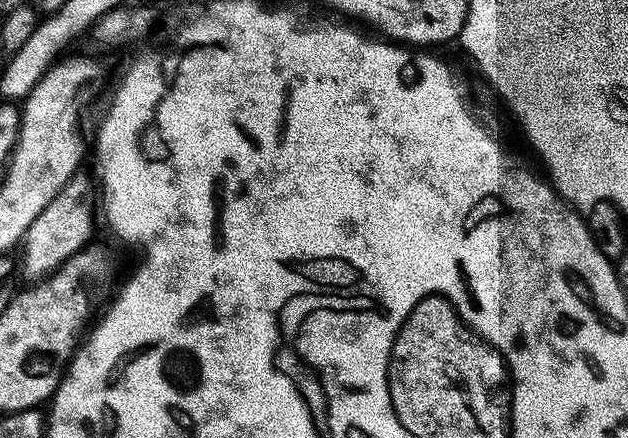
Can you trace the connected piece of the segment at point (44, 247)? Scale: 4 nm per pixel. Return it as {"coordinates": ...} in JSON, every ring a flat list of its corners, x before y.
{"coordinates":[[82,174,73,176,67,184,48,202,48,206,31,222,26,231,26,257,20,260,20,272,27,276,27,281,37,282,50,275,65,260,85,249,91,243,90,235,94,232,94,208,90,203,94,196,90,193,90,184]]}

